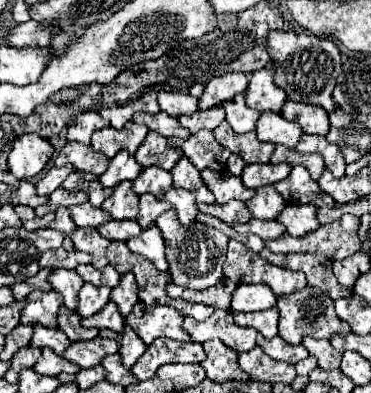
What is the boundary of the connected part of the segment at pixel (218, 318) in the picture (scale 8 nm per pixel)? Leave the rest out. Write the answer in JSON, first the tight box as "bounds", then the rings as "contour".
{"bounds":[184,309,256,351],"contour":[[[216,309],[216,313],[212,313],[212,317],[202,323],[184,317],[184,329],[192,337],[192,341],[198,343],[220,339],[234,351],[250,351],[256,345],[256,331],[252,327],[236,325],[230,309]]]}

